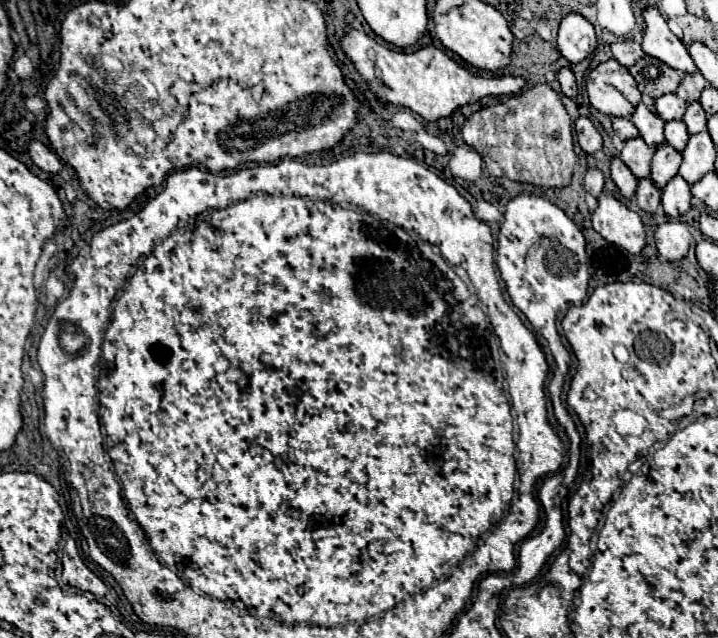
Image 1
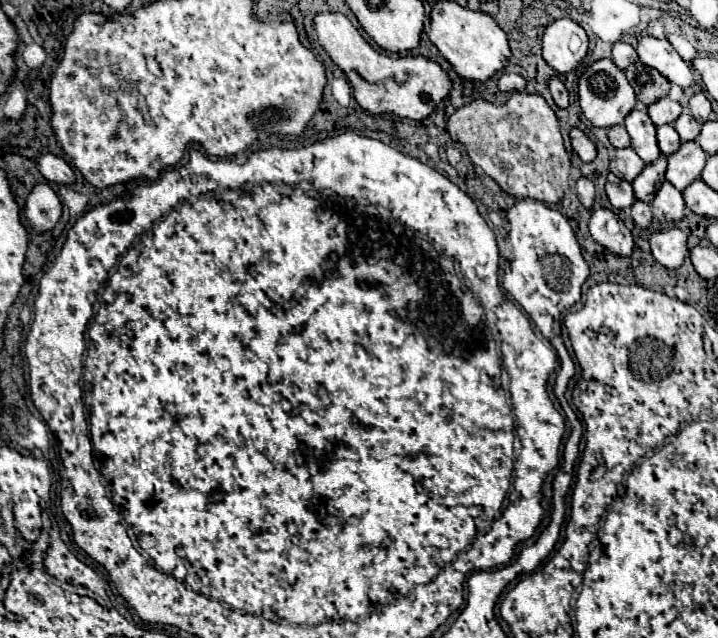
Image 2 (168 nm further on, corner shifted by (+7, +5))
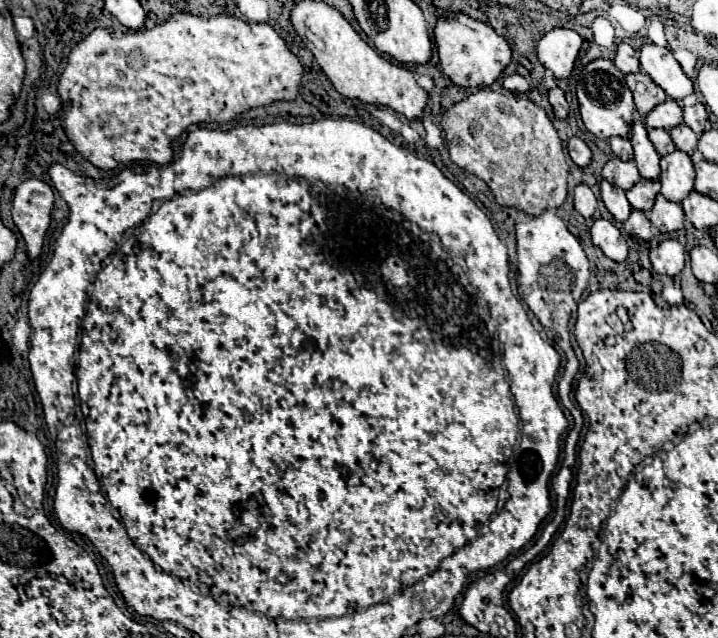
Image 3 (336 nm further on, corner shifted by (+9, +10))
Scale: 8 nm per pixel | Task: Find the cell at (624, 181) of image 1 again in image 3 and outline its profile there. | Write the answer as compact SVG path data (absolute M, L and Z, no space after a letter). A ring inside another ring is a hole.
M602 181L600 189L602 189L602 201L604 201L606 209L612 213L612 217L616 221L624 223L628 219L630 211L632 211L630 203L626 199L626 193L620 187L616 187L616 185L608 183L608 181Z

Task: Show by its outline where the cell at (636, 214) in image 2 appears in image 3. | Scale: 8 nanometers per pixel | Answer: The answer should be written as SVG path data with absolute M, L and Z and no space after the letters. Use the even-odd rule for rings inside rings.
M634 209L628 217L628 221L624 221L624 231L632 239L640 239L640 241L650 241L652 239L652 225L650 225L648 217L638 209Z

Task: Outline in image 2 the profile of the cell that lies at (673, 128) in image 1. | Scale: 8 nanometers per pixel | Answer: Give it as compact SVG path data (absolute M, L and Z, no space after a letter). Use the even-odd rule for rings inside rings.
M666 124L666 126L658 126L658 146L660 146L660 152L664 152L666 156L674 154L680 146L680 136L678 132L674 130L672 124Z

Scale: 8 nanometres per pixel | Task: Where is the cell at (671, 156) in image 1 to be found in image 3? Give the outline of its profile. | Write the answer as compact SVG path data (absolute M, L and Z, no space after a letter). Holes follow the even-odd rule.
M642 179L632 189L626 191L626 197L628 197L628 203L632 209L640 209L640 211L648 213L648 211L652 211L652 205L654 205L658 191L660 191L660 181Z

